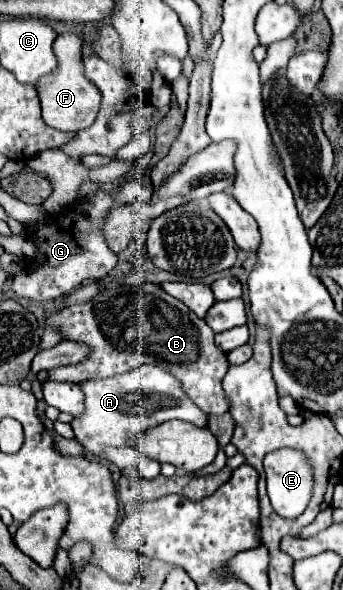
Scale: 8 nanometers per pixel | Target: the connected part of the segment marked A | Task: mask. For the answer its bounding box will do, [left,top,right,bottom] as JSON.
[70,364,208,460]

